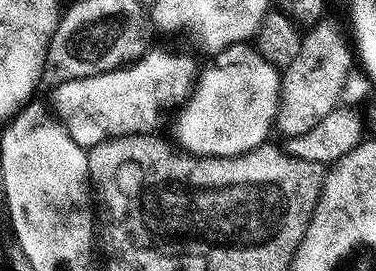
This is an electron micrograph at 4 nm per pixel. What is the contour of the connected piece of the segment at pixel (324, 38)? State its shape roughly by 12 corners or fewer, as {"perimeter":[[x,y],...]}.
{"perimeter":[[340,24],[308,27],[281,76],[285,138],[342,105],[355,50]]}

